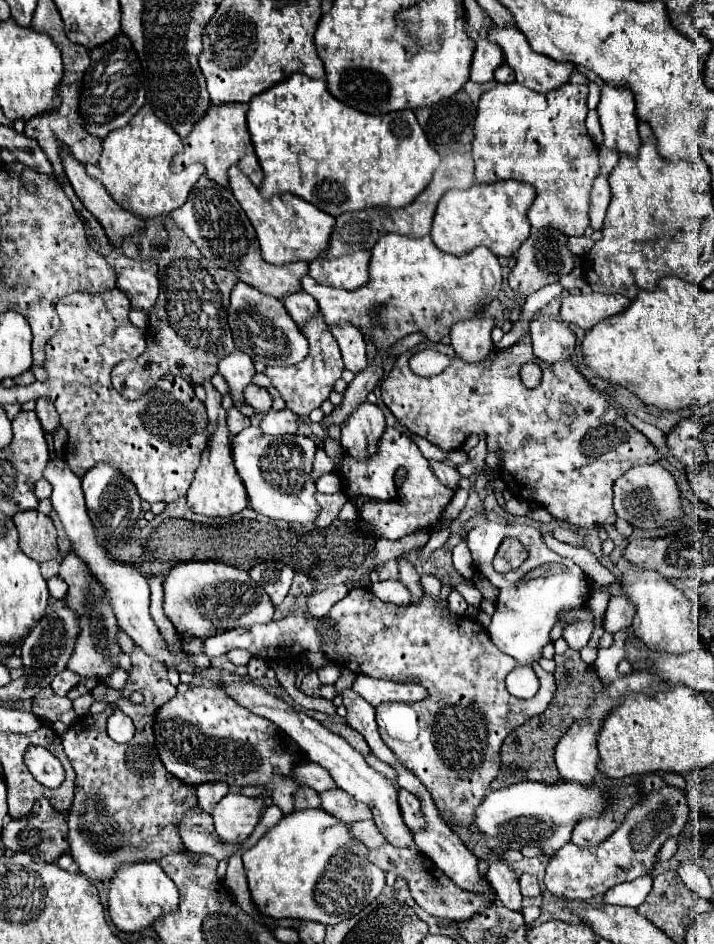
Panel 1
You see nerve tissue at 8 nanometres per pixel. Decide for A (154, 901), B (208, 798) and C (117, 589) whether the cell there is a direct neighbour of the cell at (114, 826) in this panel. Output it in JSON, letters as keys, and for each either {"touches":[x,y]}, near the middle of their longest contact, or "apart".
{"A":{"touches":[131,861]},"B":{"touches":[195,795]},"C":{"touches":[149,655]}}

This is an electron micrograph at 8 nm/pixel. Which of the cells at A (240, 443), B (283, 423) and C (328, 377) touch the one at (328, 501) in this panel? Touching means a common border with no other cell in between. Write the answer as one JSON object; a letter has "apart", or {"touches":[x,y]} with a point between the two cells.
{"A":{"touches":[320,510]},"B":"apart","C":"apart"}

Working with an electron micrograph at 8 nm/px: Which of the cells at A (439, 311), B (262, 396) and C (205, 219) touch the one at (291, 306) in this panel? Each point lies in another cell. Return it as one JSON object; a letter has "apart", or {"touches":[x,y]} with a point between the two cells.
{"A":{"touches":[311,296]},"B":"apart","C":{"touches":[290,292]}}

